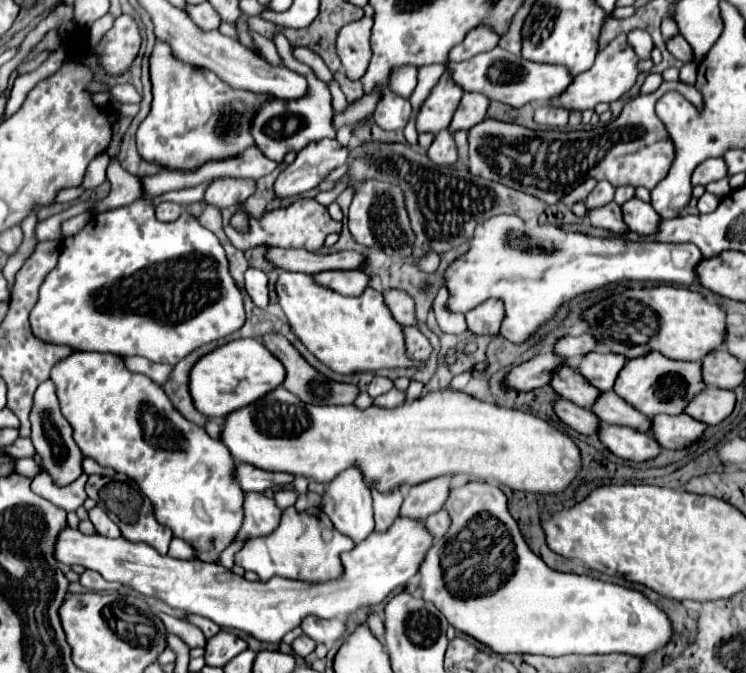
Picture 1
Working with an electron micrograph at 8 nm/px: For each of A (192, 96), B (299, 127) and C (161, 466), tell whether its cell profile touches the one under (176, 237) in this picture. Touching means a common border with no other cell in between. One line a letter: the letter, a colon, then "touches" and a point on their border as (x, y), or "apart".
A: touches (208, 161)
B: touches (265, 155)
C: touches (100, 352)

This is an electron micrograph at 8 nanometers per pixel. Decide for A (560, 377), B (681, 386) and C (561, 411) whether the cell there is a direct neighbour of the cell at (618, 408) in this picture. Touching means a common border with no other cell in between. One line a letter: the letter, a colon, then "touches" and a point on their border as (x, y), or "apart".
A: touches (595, 400)
B: touches (631, 404)
C: touches (594, 414)

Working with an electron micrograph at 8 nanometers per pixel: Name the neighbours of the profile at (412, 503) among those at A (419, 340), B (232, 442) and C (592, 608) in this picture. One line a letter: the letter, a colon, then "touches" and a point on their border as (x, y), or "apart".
A: apart
B: touches (432, 479)
C: touches (447, 496)

